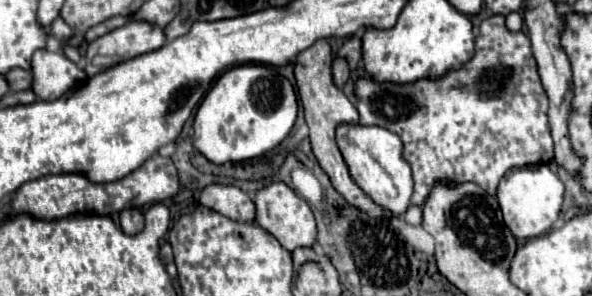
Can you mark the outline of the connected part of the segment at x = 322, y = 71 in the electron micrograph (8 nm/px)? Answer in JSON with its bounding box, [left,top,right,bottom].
[295,40,393,220]

